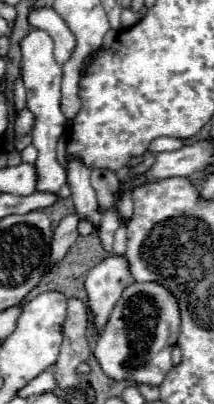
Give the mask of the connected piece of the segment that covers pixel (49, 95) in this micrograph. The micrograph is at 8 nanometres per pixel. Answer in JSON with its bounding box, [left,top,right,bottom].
[22,30,66,194]

